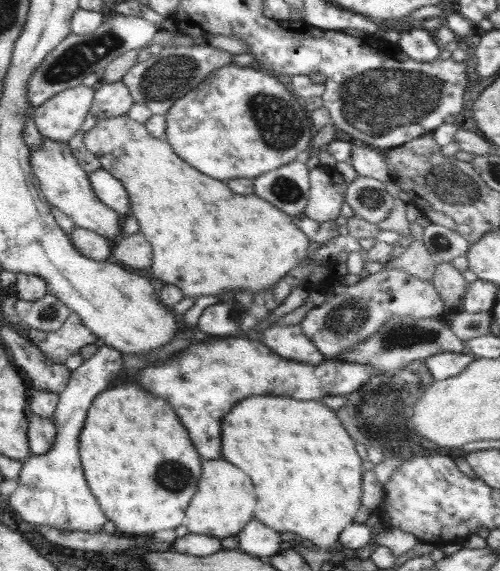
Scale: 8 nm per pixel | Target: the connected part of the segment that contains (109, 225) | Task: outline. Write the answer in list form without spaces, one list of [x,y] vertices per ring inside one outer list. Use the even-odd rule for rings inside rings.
[[[43,138],[41,145],[35,147],[35,149],[29,153],[29,161],[35,179],[38,181],[40,192],[44,195],[44,198],[50,205],[54,205],[56,209],[59,209],[62,213],[68,215],[68,217],[74,221],[76,226],[96,232],[104,236],[104,238],[108,238],[112,243],[117,242],[121,238],[124,221],[123,217],[115,211],[112,211],[112,209],[96,198],[96,195],[90,186],[88,174],[84,169],[80,168],[80,165],[78,165],[76,157],[72,155],[67,142],[57,143],[52,139]]]

